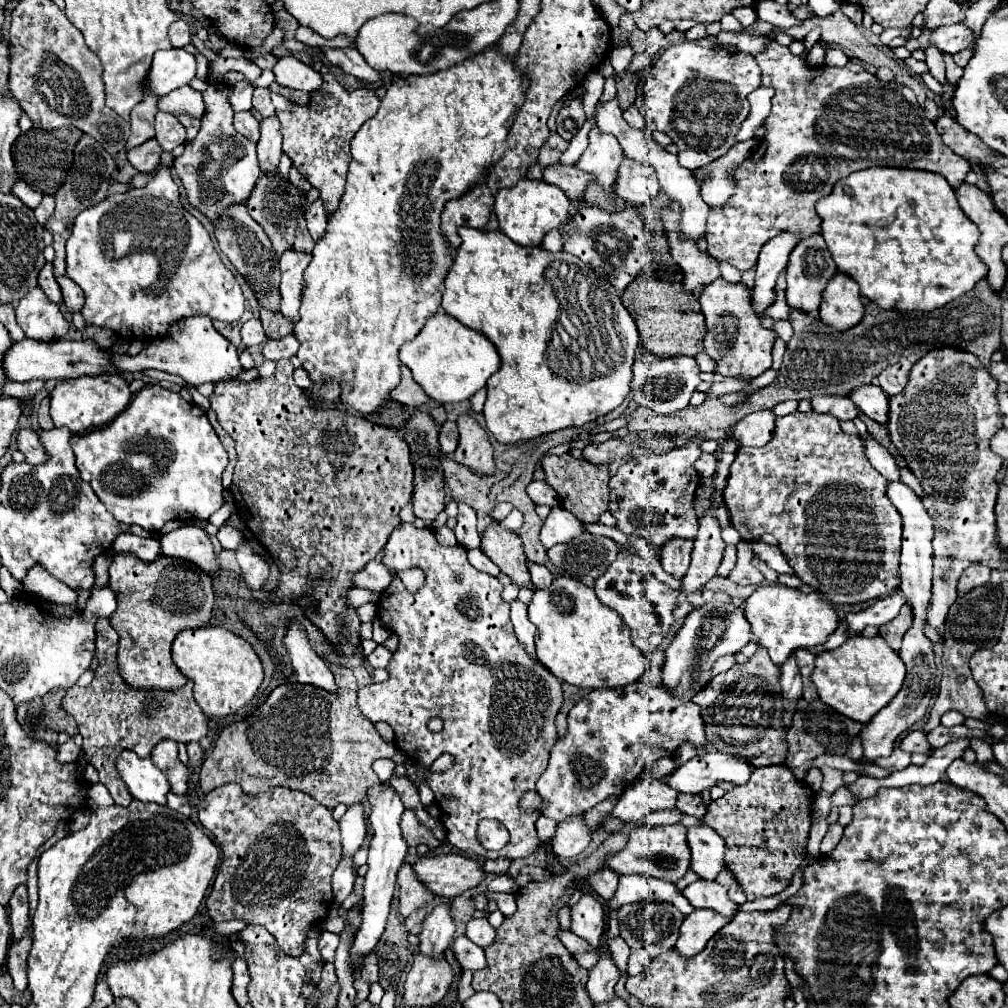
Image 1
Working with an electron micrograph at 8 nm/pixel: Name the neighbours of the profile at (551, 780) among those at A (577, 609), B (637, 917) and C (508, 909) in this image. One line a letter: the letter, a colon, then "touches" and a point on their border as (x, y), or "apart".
A: touches (618, 688)
B: apart
C: apart

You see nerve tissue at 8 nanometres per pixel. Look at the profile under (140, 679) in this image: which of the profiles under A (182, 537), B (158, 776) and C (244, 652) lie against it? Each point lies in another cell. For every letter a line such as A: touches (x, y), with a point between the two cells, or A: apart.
A: touches (188, 561)
B: apart
C: touches (171, 649)

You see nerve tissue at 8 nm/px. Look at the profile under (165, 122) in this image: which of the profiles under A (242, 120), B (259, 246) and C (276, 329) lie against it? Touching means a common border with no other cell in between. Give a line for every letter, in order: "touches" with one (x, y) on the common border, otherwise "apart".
A: apart
B: apart
C: apart

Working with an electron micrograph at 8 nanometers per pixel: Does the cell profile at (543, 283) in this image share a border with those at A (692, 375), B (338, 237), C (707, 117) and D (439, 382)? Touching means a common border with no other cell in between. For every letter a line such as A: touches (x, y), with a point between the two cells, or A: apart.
A: touches (631, 372)
B: touches (443, 283)
C: apart
D: touches (483, 335)

